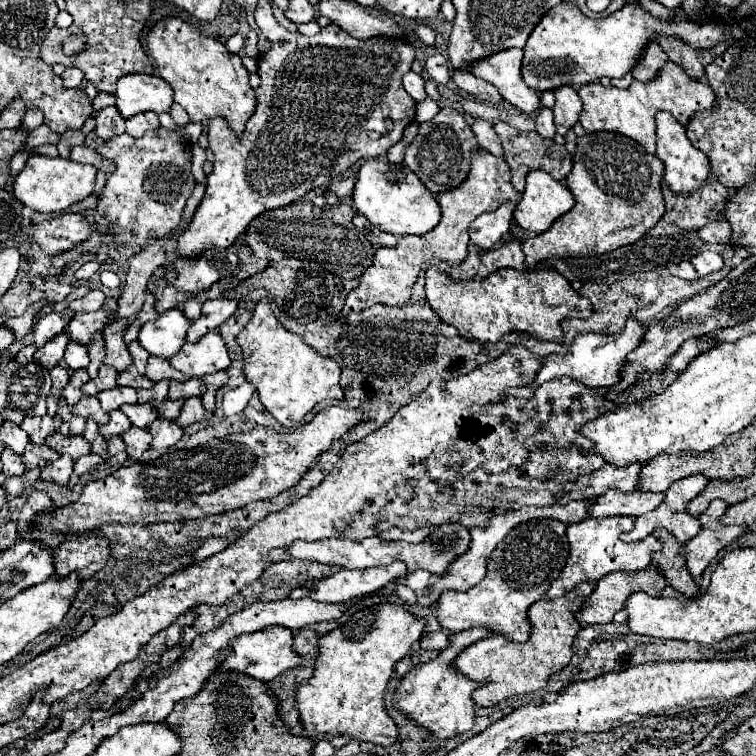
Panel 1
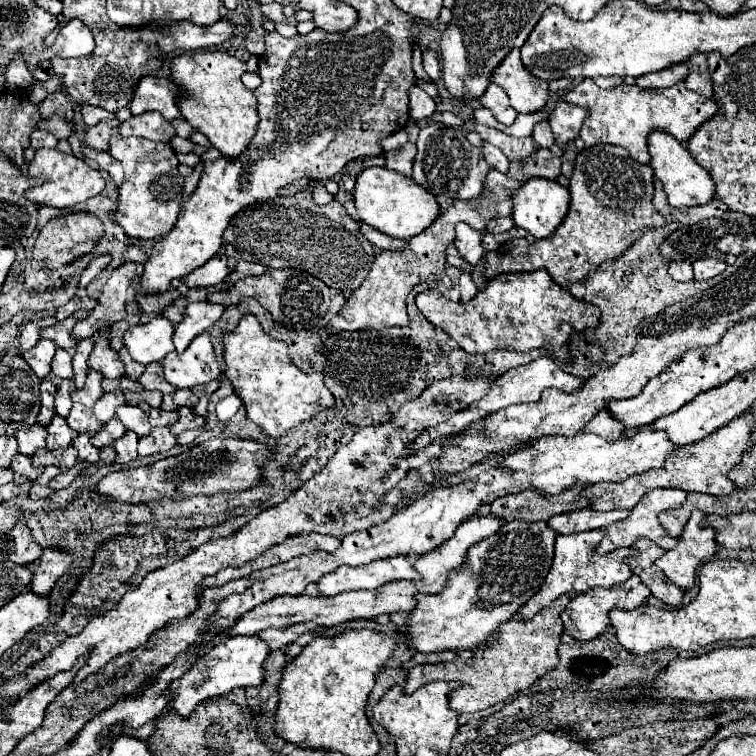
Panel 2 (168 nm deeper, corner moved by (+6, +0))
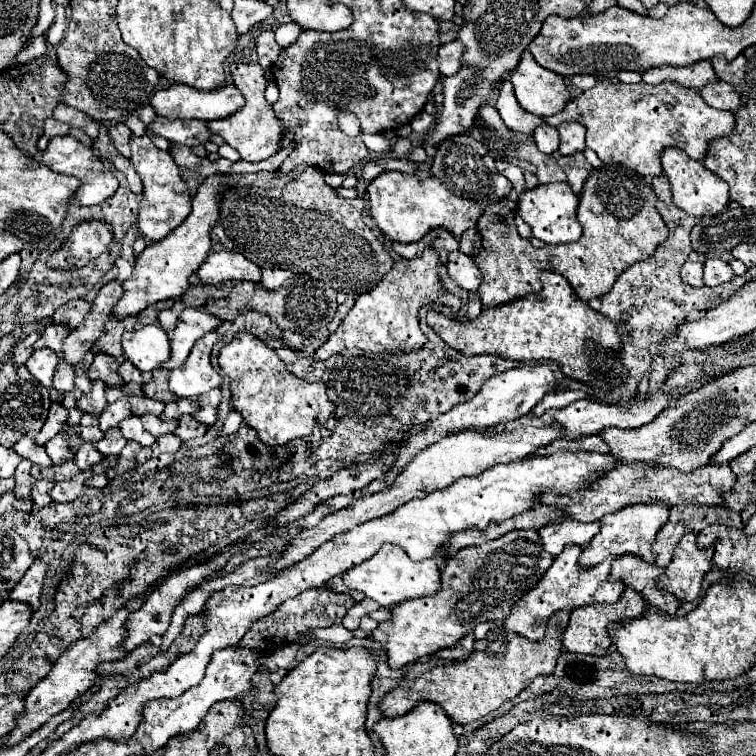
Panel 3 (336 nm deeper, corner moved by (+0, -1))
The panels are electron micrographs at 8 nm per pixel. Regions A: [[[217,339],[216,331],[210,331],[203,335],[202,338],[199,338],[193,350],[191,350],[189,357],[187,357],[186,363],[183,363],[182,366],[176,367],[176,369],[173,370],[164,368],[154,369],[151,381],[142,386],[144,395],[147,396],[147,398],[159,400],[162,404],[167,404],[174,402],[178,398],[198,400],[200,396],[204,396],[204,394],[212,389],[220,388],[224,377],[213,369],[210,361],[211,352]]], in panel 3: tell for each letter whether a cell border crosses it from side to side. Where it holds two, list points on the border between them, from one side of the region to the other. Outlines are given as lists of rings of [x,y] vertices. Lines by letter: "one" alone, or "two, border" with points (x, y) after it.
A: two, border (170, 370), (167, 385), (178, 397)

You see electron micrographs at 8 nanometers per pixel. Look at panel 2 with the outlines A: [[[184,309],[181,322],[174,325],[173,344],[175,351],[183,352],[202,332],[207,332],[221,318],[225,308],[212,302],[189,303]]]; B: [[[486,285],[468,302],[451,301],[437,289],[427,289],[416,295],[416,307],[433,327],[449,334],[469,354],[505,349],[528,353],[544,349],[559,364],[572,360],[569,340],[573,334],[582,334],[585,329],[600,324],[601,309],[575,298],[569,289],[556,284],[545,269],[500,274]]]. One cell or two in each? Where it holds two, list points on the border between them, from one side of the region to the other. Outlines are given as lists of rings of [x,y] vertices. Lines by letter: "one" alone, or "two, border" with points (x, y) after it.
A: one
B: one

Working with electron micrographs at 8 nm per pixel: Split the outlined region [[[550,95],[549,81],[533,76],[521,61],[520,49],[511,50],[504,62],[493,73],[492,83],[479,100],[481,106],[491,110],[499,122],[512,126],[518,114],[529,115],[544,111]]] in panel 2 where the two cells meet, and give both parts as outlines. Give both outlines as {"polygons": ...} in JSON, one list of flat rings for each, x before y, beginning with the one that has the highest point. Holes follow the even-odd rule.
{"polygons":[[[520,49,511,50,493,73,492,83,507,93,511,107,518,114,529,115,544,111,548,103,549,81,533,76,521,61]],[[491,83,485,95,478,100,482,107,491,110,493,116,507,126,512,126,517,119,517,111,511,107,507,93,498,84]]]}

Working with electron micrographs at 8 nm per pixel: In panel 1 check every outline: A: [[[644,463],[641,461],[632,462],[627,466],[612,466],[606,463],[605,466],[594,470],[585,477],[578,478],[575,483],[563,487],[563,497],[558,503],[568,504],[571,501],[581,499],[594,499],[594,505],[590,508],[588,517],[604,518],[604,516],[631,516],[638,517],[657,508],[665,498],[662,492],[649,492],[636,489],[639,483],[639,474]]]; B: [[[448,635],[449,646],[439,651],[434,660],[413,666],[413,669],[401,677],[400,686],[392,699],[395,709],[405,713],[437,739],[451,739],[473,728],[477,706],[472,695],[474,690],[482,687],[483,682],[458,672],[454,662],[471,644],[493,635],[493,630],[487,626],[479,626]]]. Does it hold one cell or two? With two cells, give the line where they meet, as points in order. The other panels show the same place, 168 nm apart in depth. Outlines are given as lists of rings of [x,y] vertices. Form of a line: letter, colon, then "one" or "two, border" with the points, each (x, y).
A: two, border (635, 489), (624, 491), (618, 488), (608, 488), (602, 494), (593, 498)
B: one

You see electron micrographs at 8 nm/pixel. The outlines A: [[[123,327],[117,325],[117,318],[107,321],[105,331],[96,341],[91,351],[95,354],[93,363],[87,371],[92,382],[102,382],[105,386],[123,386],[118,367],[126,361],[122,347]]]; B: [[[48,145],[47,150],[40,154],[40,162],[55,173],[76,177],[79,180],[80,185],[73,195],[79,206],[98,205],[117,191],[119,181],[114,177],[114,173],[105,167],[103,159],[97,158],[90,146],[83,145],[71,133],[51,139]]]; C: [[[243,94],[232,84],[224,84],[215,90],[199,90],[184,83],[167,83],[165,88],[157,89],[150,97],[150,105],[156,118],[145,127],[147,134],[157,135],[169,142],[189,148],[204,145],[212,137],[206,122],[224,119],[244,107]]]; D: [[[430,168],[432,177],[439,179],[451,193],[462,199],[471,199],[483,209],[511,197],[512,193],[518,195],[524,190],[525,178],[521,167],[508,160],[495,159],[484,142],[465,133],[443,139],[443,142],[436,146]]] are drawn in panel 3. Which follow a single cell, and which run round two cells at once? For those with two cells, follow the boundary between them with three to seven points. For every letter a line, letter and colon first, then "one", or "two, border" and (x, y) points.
A: two, border (94, 353), (102, 351), (114, 356), (123, 355)
B: one
C: two, border (156, 116), (180, 120), (200, 119), (205, 122)
D: two, border (496, 159), (494, 161), (495, 167), (511, 183), (513, 192)

